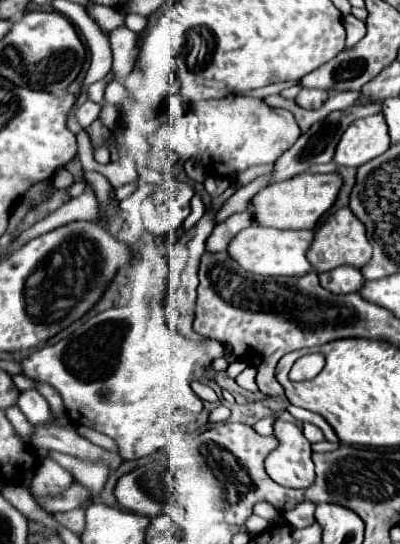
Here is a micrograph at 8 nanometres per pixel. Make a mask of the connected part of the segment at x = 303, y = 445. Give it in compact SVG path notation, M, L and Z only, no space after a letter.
M276 420L274 436L280 440L280 446L266 458L266 472L278 484L284 484L284 486L290 486L290 488L306 488L306 486L310 486L312 480L314 480L314 462L310 460L312 444L304 438L302 430L296 424Z

